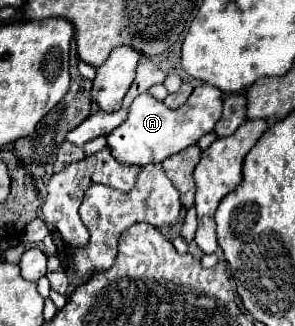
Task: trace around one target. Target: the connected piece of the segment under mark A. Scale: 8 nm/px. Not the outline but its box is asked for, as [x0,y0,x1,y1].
[107,85,223,165]

